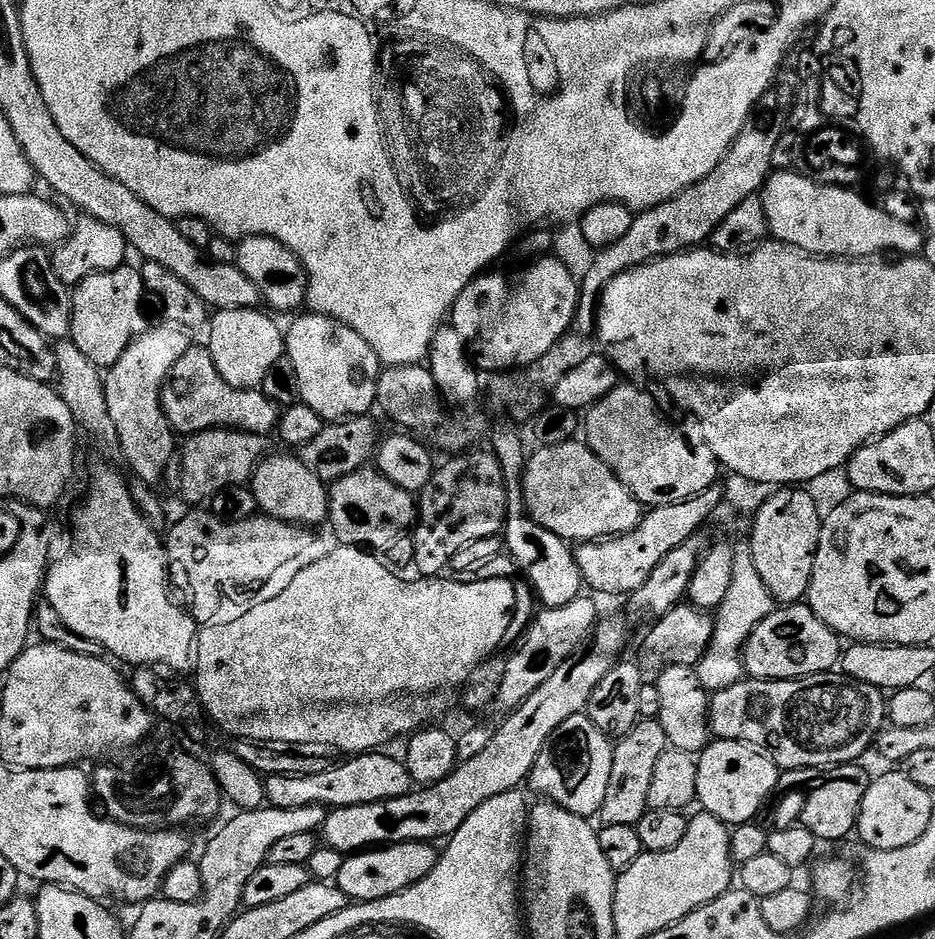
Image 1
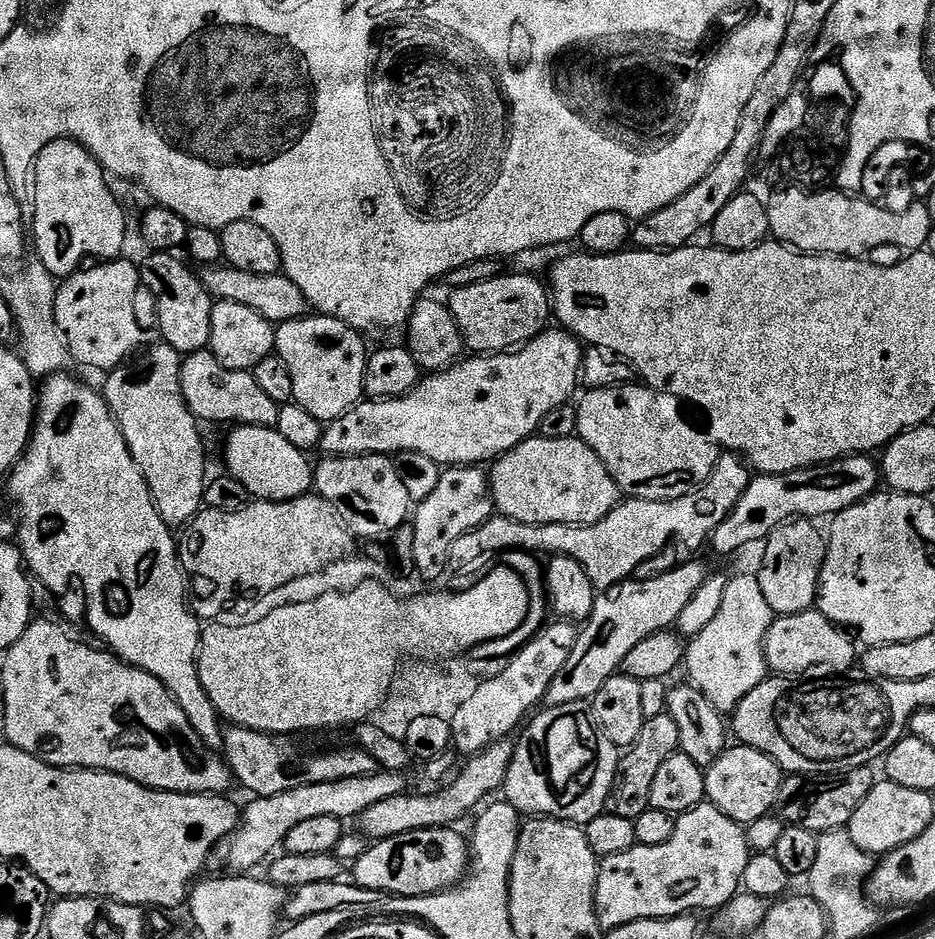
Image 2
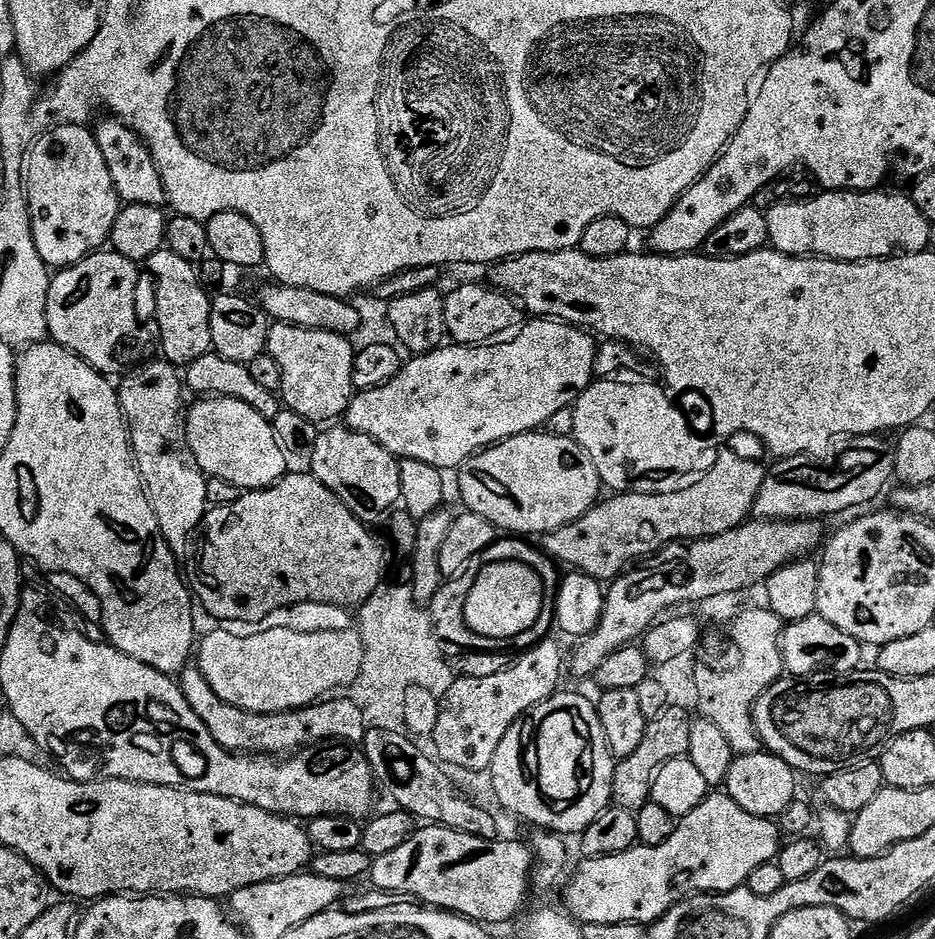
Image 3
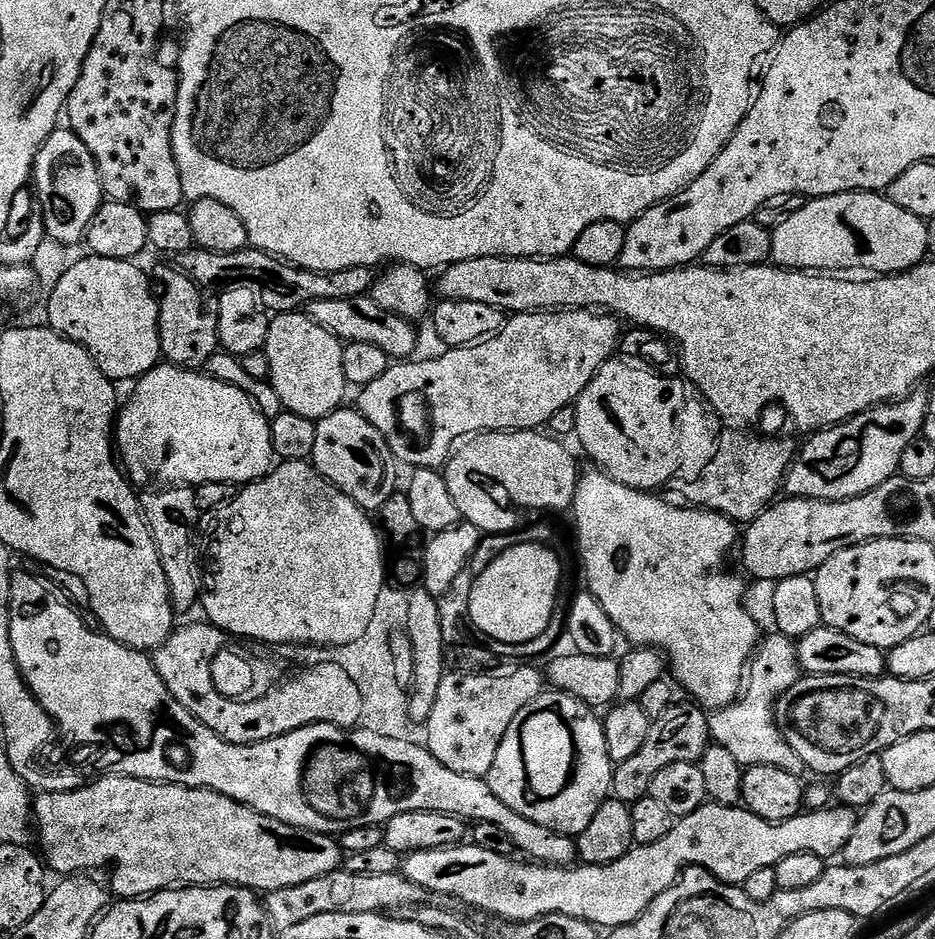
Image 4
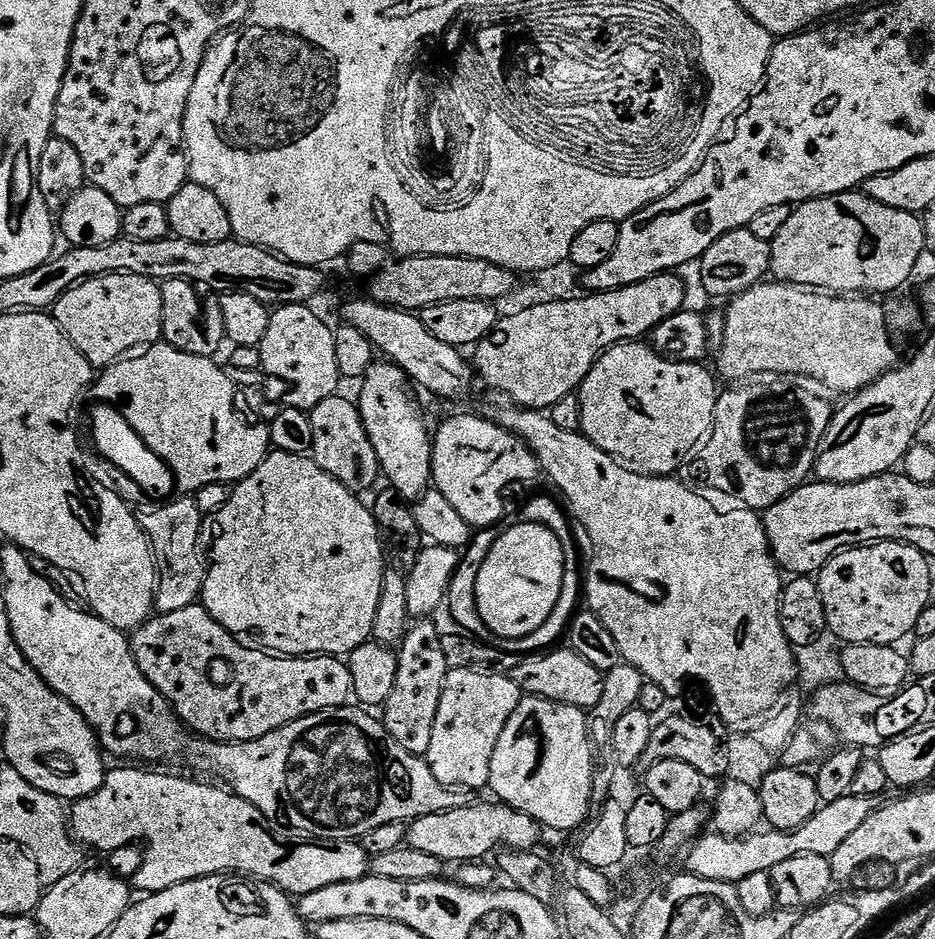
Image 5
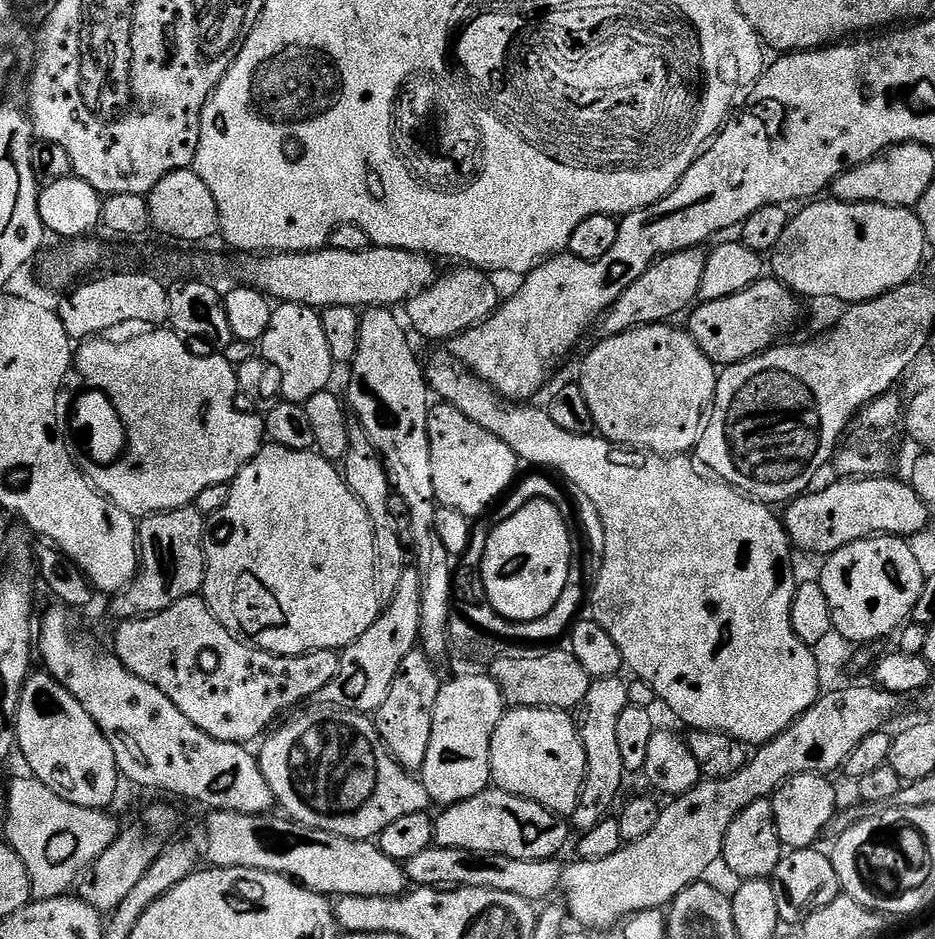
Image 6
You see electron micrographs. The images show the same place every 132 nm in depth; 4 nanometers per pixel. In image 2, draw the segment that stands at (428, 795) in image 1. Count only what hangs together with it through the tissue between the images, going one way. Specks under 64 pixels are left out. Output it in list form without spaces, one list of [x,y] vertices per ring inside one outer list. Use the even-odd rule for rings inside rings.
[[[680,564],[649,580],[633,578],[601,591],[592,613],[579,629],[574,650],[570,650],[570,658],[566,658],[566,666],[562,666],[554,682],[550,682],[543,703],[553,708],[591,701],[592,696],[602,690],[602,682],[623,669],[626,654],[630,654],[638,642],[646,642],[646,638],[675,625],[678,614],[686,610],[686,602],[696,596],[698,586],[702,586],[709,575],[709,569],[704,569],[700,564]],[[511,739],[500,740],[491,748],[473,756],[467,761],[468,764],[460,773],[455,773],[454,779],[447,786],[441,787],[437,796],[412,796],[405,794],[386,798],[386,802],[378,802],[378,806],[370,806],[358,817],[359,831],[369,841],[385,840],[398,834],[406,834],[414,830],[426,830],[427,828],[446,828],[455,825],[455,820],[460,820],[471,808],[479,809],[480,800],[487,801],[491,792],[499,793],[504,786],[504,779],[510,770],[512,755],[516,749]]]

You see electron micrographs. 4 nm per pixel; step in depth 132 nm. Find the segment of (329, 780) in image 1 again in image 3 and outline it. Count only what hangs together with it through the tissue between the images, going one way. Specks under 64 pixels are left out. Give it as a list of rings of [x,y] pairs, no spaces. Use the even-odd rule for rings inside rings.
[[[199,667],[185,668],[178,677],[178,683],[186,702],[190,702],[190,710],[194,710],[206,730],[210,730],[214,742],[233,754],[276,758],[281,754],[295,754],[313,746],[327,745],[329,742],[339,742],[344,746],[360,746],[365,743],[366,725],[362,710],[352,698],[325,698],[319,704],[311,704],[293,712],[263,716],[222,702],[222,698],[218,698],[218,694],[210,690],[210,682],[206,682]]]

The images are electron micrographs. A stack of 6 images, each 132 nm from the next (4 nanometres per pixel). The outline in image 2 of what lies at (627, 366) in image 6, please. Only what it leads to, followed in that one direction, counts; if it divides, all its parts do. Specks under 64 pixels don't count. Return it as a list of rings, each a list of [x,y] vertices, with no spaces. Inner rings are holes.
[[[640,382],[631,384],[622,384],[618,388],[593,388],[583,393],[585,396],[579,397],[576,404],[576,413],[578,414],[578,426],[576,431],[580,439],[586,442],[586,446],[590,446],[590,450],[594,450],[594,454],[598,454],[598,458],[606,466],[606,470],[614,478],[614,482],[620,488],[621,493],[625,497],[634,500],[677,500],[683,496],[688,496],[691,492],[695,492],[710,478],[710,474],[716,465],[716,457],[718,455],[717,445],[713,444],[707,431],[695,428],[686,417],[680,413],[682,409],[681,401],[675,396],[667,396],[665,392],[656,392],[653,388],[649,388]]]

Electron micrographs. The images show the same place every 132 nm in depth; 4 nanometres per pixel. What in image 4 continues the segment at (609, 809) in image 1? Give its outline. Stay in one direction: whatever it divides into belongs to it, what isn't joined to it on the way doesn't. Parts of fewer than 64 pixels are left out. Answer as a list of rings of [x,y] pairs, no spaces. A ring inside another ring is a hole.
[[[677,702],[658,719],[652,721],[646,743],[626,762],[615,765],[612,773],[612,796],[623,804],[636,804],[648,795],[650,782],[654,782],[662,766],[674,766],[674,762],[699,764],[710,746],[708,729],[709,713],[695,702]]]

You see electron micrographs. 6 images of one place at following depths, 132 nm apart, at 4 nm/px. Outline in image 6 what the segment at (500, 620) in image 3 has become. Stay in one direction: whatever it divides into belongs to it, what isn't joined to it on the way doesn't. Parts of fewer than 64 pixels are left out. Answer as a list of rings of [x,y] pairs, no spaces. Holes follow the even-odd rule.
[[[532,500],[522,506],[513,517],[506,518],[491,529],[484,556],[478,567],[479,583],[487,603],[498,615],[518,623],[526,623],[540,619],[554,610],[566,589],[567,579],[574,573],[572,536],[568,533],[568,524],[563,515],[565,513],[560,507],[549,500]]]

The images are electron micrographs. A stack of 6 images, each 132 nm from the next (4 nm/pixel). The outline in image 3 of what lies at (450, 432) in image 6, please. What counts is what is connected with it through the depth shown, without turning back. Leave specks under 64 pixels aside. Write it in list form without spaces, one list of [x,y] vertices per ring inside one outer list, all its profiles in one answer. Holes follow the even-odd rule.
[[[546,430],[518,434],[514,438],[502,441],[501,444],[493,444],[491,448],[477,451],[476,455],[471,456],[465,464],[460,465],[458,475],[460,475],[460,496],[464,499],[465,505],[463,507],[467,509],[467,511],[478,514],[482,518],[486,518],[486,522],[493,524],[501,533],[519,534],[524,538],[528,538],[531,532],[537,532],[537,534],[553,532],[562,526],[566,526],[570,522],[574,522],[578,518],[582,518],[591,508],[596,507],[602,496],[600,475],[594,466],[594,462],[590,458],[590,454],[586,454],[586,450],[582,450],[580,443],[572,436],[552,436]]]

